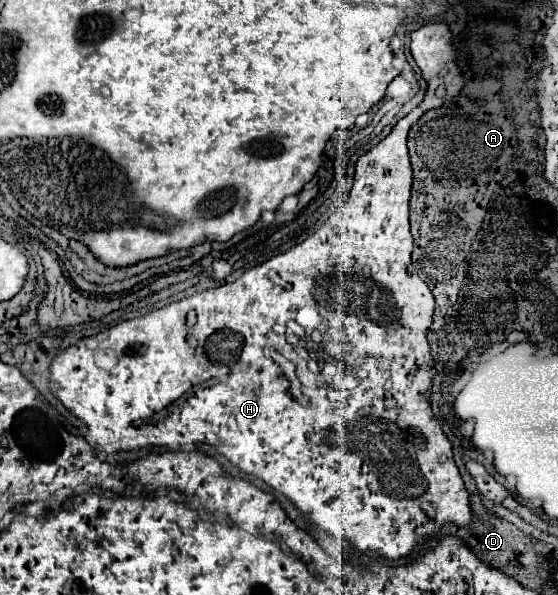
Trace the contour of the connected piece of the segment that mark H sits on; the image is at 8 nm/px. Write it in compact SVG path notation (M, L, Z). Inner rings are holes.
M434 22L434 24L426 24L420 30L412 32L412 42L410 42L410 50L412 56L418 64L418 68L422 70L422 76L426 76L428 82L428 94L424 98L424 102L412 110L408 116L404 116L394 128L392 132L380 142L376 144L370 152L366 152L364 156L358 158L356 162L356 176L354 176L354 186L350 190L350 196L346 190L346 175L347 166L352 155L365 144L362 144L365 138L368 138L368 133L359 130L351 136L351 147L348 149L336 149L336 158L334 160L334 178L339 182L332 196L327 199L322 206L322 221L324 224L310 236L306 238L302 244L296 244L294 248L290 248L284 254L278 254L274 258L270 258L264 264L258 266L250 266L248 272L244 272L236 282L232 284L224 284L218 288L210 288L198 294L192 294L184 300L172 302L164 308L152 310L146 316L138 316L126 322L120 322L108 330L102 330L90 338L82 338L76 344L70 344L66 350L60 350L52 362L50 362L50 378L48 378L48 390L62 402L62 406L66 410L70 410L80 422L86 424L86 428L92 434L92 442L90 446L94 450L102 450L106 456L118 454L118 452L132 452L132 450L150 450L150 448L164 448L164 450L180 450L180 448L192 448L198 444L208 444L214 446L218 450L218 454L222 454L226 460L230 460L238 470L252 474L256 478L260 478L262 482L266 482L268 486L272 486L276 492L284 494L294 506L296 510L306 516L312 524L316 524L318 528L326 530L330 536L340 538L340 540L348 540L358 552L378 552L380 558L384 560L400 560L406 558L408 554L412 554L418 546L426 544L430 540L432 528L442 530L444 524L454 524L458 528L466 528L468 532L472 530L472 510L470 510L470 496L464 488L462 476L454 464L452 458L452 446L446 438L446 434L442 432L438 420L434 418L432 410L430 410L430 380L434 378L436 370L432 368L432 356L430 356L430 346L426 340L426 330L432 326L432 312L434 312L434 296L428 288L428 284L418 276L414 264L412 264L412 250L414 250L414 240L410 234L410 190L412 190L412 166L410 166L410 154L408 154L408 134L410 128L422 118L422 114L426 114L428 110L440 108L444 106L446 100L452 100L454 96L458 96L466 84L464 74L458 66L458 52L454 46L454 38L450 28L444 22ZM444 84L444 100L438 98L438 88ZM302 306L312 306L318 310L318 314L322 314L322 318L326 318L326 326L330 330L330 334L326 334L325 344L326 351L329 351L330 360L324 360L325 364L321 370L321 374L326 383L335 388L337 385L344 385L344 390L336 392L336 410L322 410L320 414L310 410L308 406L302 406L289 394L289 381L282 373L282 370L264 356L264 348L266 348L266 340L272 334L272 326L274 324L282 324L288 322L286 327L292 331L300 340L306 343L307 347L314 347L314 342L306 335L305 329L294 320L296 310L300 310ZM396 422L396 428L390 428L390 424Z

